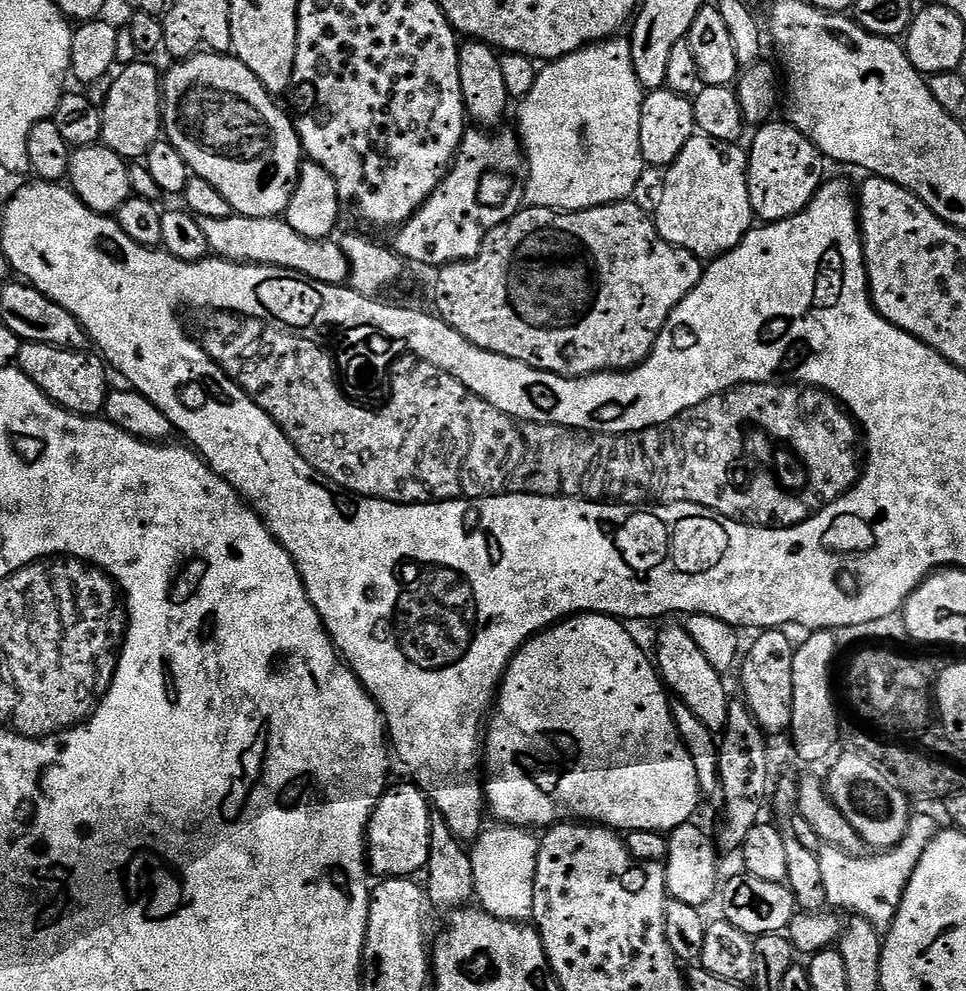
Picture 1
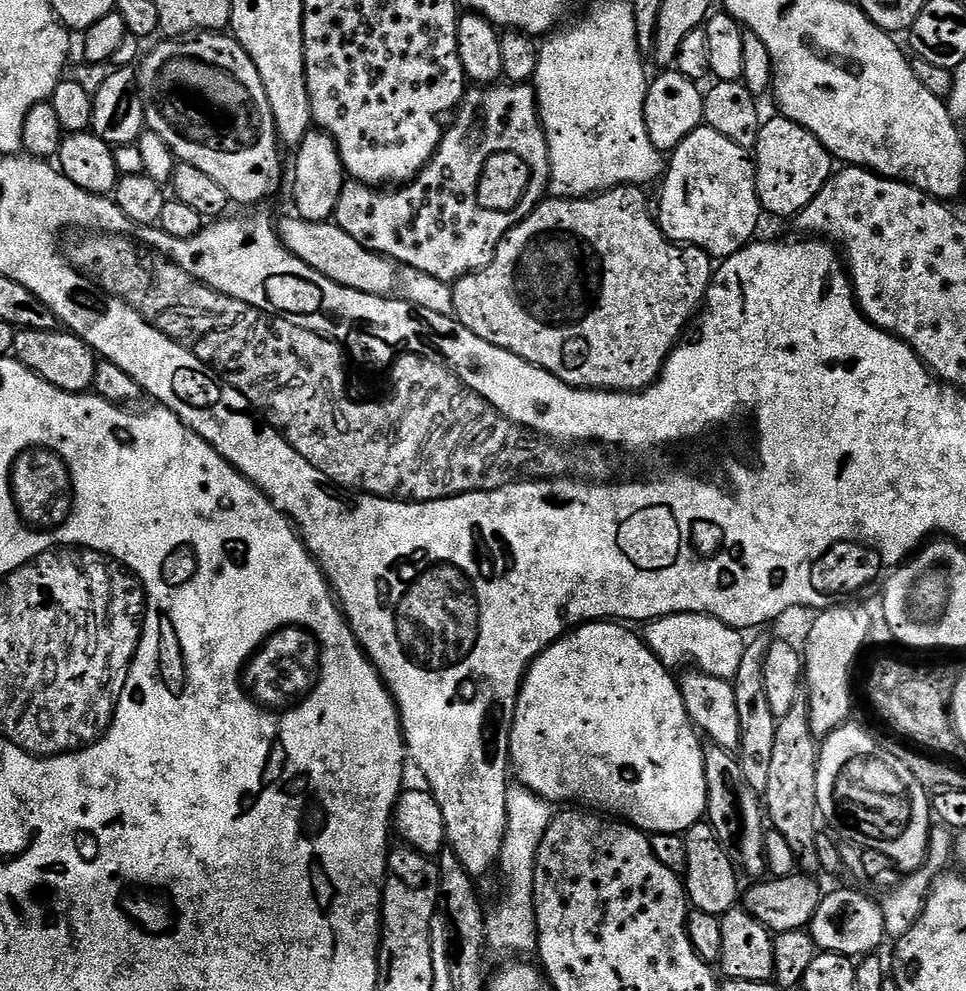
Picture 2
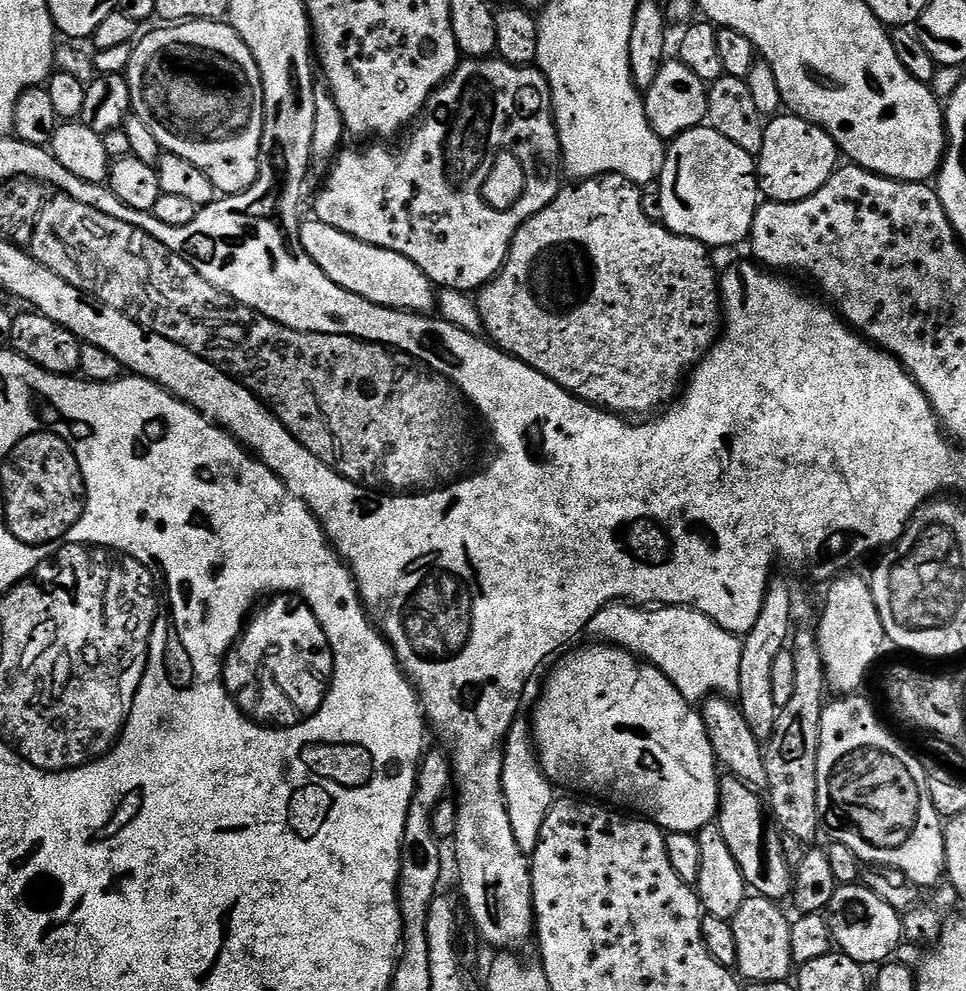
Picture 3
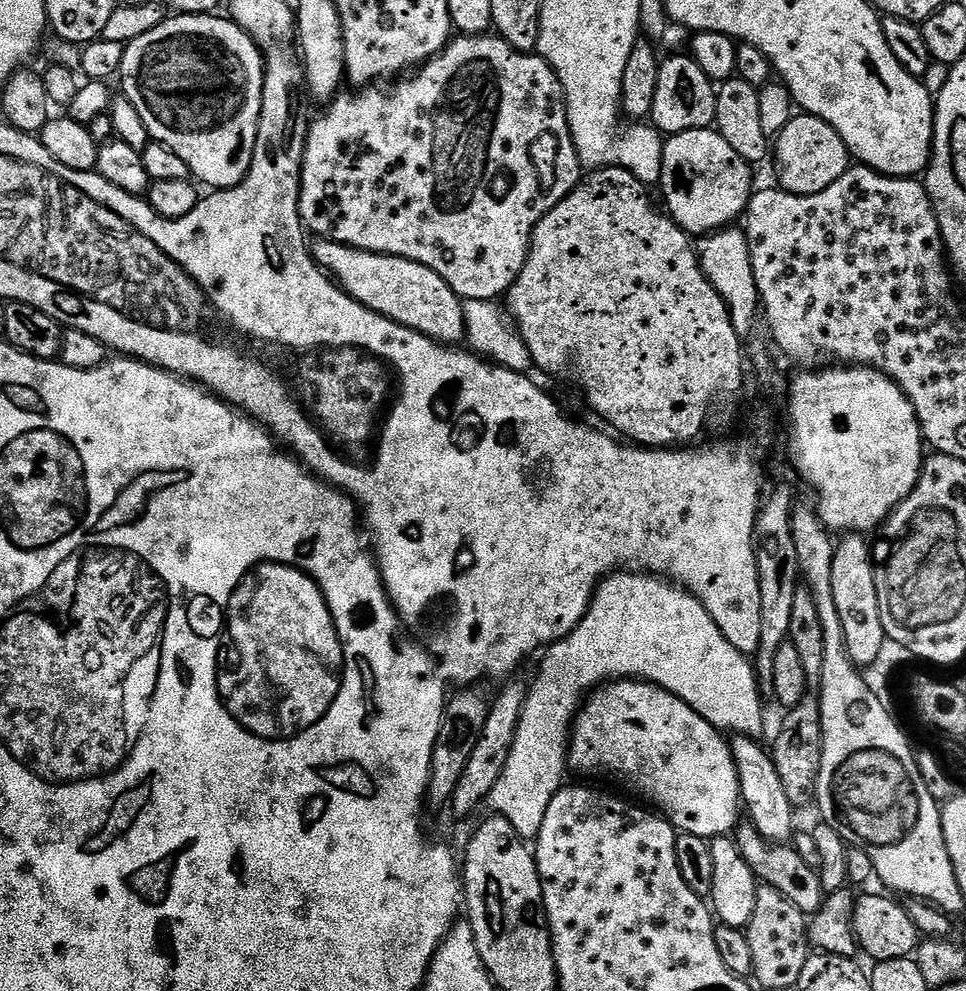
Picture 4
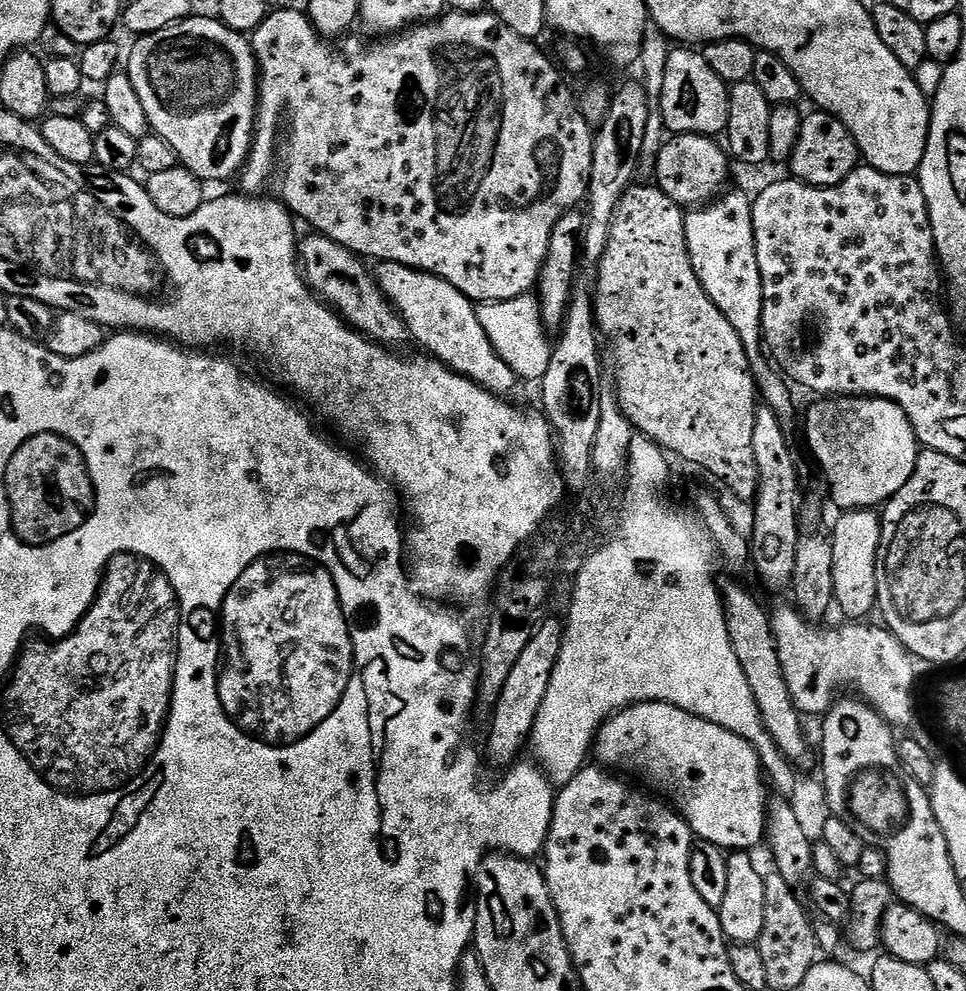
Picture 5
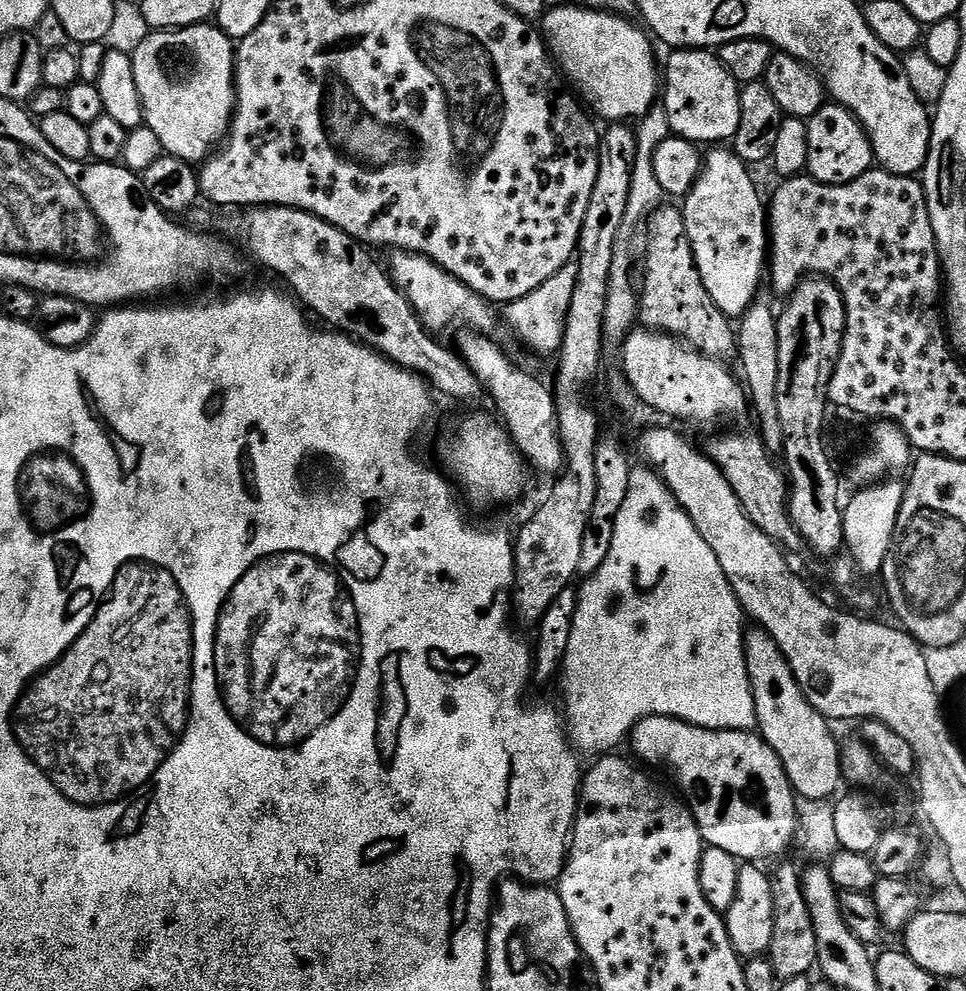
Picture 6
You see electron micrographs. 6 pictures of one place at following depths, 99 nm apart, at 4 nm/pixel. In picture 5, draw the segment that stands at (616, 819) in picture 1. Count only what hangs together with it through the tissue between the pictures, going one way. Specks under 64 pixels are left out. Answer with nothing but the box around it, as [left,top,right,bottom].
[594,700,770,850]

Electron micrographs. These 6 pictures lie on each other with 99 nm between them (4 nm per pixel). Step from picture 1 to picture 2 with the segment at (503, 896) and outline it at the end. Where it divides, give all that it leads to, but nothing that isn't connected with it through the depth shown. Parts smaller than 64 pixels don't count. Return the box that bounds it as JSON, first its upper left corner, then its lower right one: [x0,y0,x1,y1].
[485,786,554,954]

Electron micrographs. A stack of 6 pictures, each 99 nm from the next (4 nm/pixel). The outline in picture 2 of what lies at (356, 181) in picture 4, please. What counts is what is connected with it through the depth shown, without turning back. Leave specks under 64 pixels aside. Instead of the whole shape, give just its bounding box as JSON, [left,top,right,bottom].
[334,82,549,282]

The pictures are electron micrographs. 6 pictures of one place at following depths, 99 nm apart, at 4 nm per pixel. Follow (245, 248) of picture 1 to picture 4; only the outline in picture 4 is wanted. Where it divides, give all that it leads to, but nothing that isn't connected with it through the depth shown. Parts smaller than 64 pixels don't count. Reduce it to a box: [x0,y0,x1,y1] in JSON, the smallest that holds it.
[310,238,465,346]

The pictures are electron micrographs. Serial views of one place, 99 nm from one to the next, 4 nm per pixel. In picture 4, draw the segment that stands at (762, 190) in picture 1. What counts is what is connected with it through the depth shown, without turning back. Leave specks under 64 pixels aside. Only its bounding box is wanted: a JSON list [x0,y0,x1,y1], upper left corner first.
[774,114,850,196]

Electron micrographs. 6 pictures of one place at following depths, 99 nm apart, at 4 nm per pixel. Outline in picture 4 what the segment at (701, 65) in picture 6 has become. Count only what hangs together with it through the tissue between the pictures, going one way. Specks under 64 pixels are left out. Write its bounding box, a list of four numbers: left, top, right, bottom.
[651,55,717,134]

